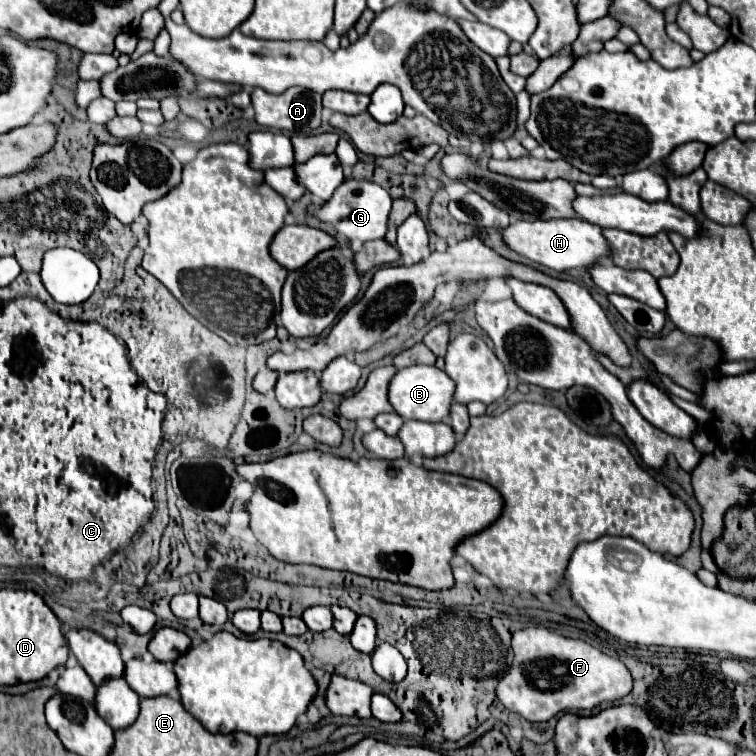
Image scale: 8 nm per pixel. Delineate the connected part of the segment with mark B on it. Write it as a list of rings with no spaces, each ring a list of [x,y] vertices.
[[[408,366],[398,370],[398,374],[390,382],[388,398],[394,410],[406,418],[406,420],[424,420],[424,422],[444,422],[450,416],[450,406],[452,406],[452,390],[456,390],[456,384],[452,378],[444,374],[444,370],[436,366]]]

